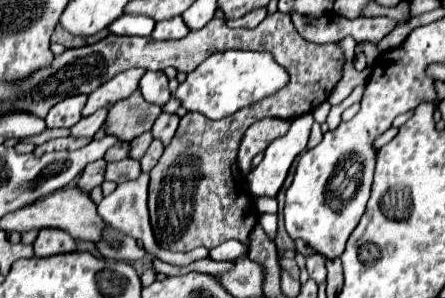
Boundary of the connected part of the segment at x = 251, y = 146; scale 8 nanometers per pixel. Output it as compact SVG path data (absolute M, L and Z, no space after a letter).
M263 118L249 126L249 130L243 136L241 148L239 148L239 168L243 174L249 174L251 160L263 152L275 138L283 136L289 128L289 120L277 120L277 118Z

